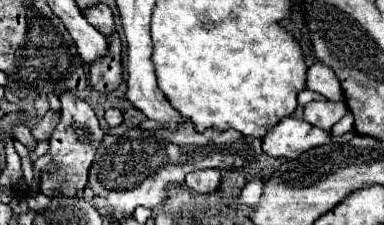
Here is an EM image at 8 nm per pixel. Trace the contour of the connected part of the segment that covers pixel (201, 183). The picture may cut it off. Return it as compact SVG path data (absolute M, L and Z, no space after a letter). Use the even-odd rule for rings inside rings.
M203 169L193 171L185 177L185 185L193 189L195 193L213 193L219 189L221 183L221 171L219 169Z

